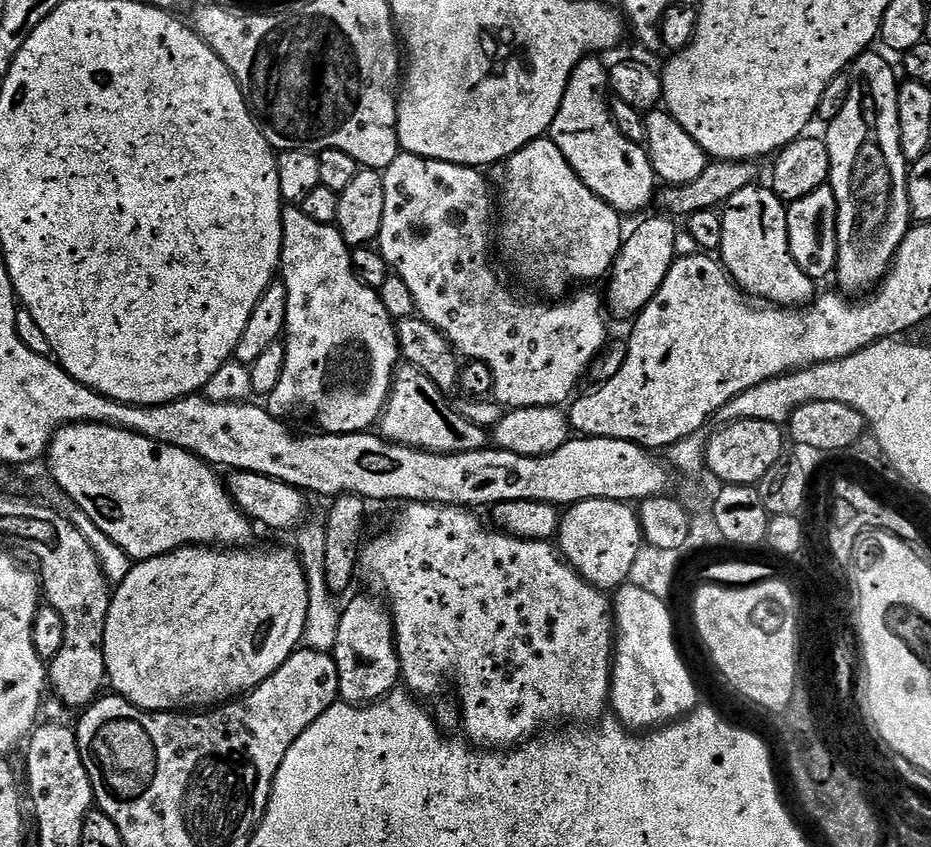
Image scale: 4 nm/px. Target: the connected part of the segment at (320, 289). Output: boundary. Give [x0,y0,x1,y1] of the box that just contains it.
[266,206,402,434]

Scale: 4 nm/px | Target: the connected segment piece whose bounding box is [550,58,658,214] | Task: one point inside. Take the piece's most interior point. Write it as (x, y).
(619, 171)

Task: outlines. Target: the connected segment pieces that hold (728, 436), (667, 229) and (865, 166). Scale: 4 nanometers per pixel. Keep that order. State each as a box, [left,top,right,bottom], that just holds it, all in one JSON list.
[[704,420,786,485],[606,215,678,318],[826,50,913,294]]

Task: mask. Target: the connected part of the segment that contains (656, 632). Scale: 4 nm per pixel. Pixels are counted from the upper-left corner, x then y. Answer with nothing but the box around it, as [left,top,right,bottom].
[609,583,699,732]

